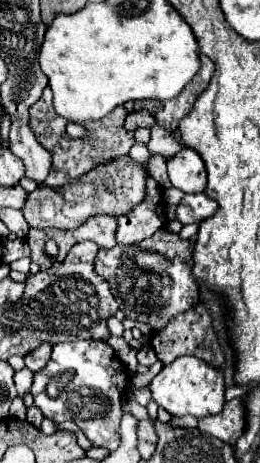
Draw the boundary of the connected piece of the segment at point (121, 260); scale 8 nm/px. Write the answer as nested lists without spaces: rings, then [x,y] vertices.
[[[159,229],[155,235],[151,235],[149,239],[145,239],[145,241],[141,241],[141,243],[135,243],[133,247],[131,245],[115,245],[113,249],[99,249],[99,253],[97,253],[97,257],[95,257],[95,271],[101,275],[101,277],[105,277],[107,281],[109,281],[109,285],[111,285],[111,291],[113,291],[113,297],[119,301],[119,309],[121,311],[125,311],[125,315],[131,319],[131,321],[139,321],[139,323],[145,323],[145,325],[149,325],[151,329],[163,329],[163,325],[171,319],[171,317],[175,317],[175,315],[179,315],[179,313],[183,313],[183,311],[187,311],[187,309],[191,309],[197,301],[199,301],[199,283],[195,281],[195,275],[193,275],[193,261],[191,261],[191,253],[193,253],[193,243],[189,241],[189,239],[181,239],[177,233],[171,233],[169,229]]]

